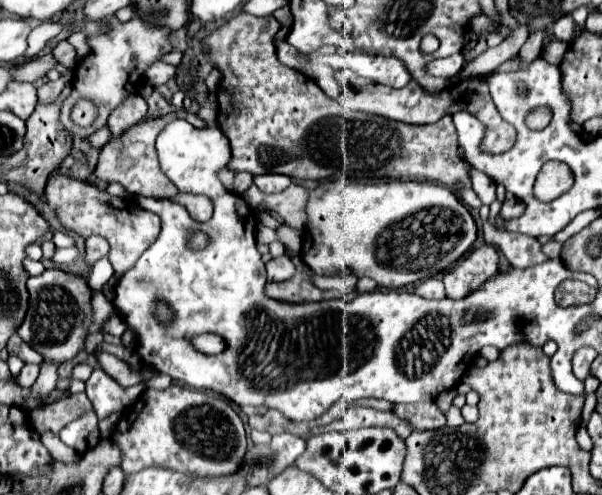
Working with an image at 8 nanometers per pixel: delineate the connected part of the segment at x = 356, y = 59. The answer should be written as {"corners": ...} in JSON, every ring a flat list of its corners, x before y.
{"corners":[[340,52,332,60,334,60,332,64,334,68,338,66,354,68,354,72,390,88,404,88,412,80,412,74,406,68,406,64,394,56,370,56,370,54,358,56,358,54]]}

